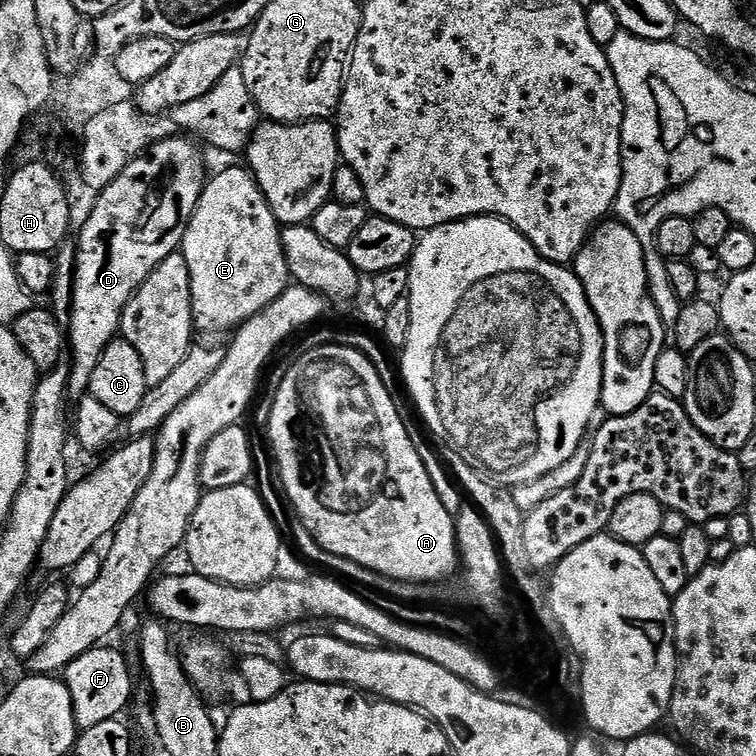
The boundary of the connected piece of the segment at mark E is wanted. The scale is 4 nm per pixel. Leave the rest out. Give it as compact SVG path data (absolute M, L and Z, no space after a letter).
M247 167L224 168L212 181L205 183L188 225L179 251L190 274L192 323L195 331L228 332L240 327L267 304L274 302L289 287L290 277L284 251L280 245L281 225L256 185Z

